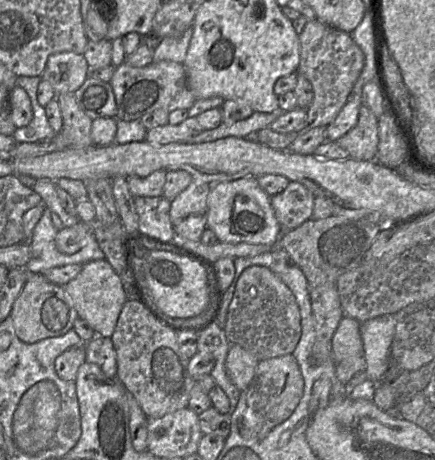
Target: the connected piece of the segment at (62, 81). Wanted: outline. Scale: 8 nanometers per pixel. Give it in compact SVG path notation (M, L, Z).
M59 52L48 57L40 77L51 84L57 95L74 93L85 82L88 68L89 65L82 54Z

